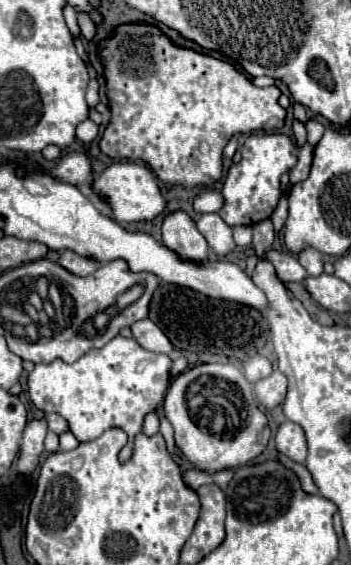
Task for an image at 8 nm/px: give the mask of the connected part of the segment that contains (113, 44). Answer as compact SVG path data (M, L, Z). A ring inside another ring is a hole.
M117 25L113 35L103 39L99 47L109 99L109 123L99 141L99 149L111 159L147 163L153 175L165 183L185 189L211 187L223 175L223 147L233 135L283 127L285 109L279 105L281 91L275 85L263 89L255 87L251 79L239 73L231 63L187 47L177 47L157 25Z

